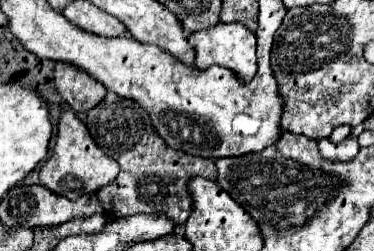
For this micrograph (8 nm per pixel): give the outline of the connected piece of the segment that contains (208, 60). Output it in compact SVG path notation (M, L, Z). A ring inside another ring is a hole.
M219 22L217 26L193 32L187 40L195 48L195 66L197 68L209 68L211 64L225 66L233 70L241 80L251 80L257 72L257 56L255 56L257 40L255 40L255 34L241 22L231 22L231 24Z

